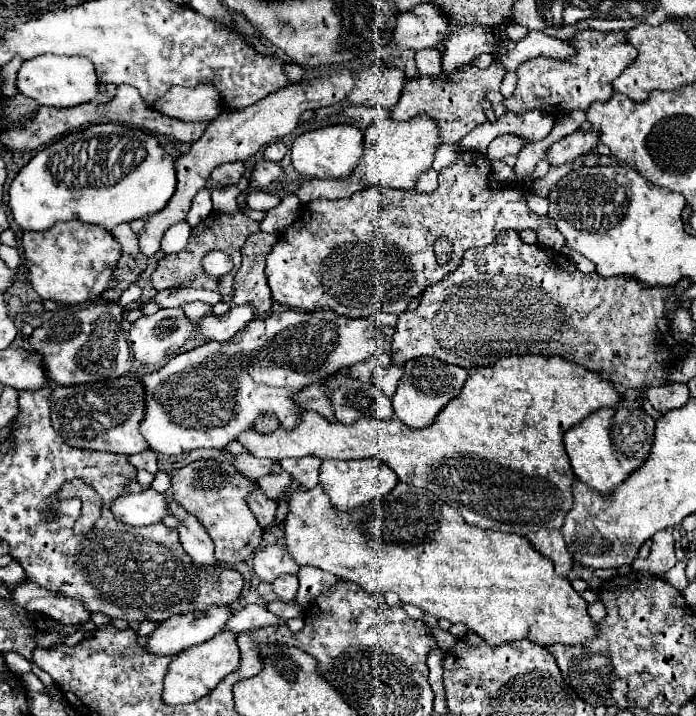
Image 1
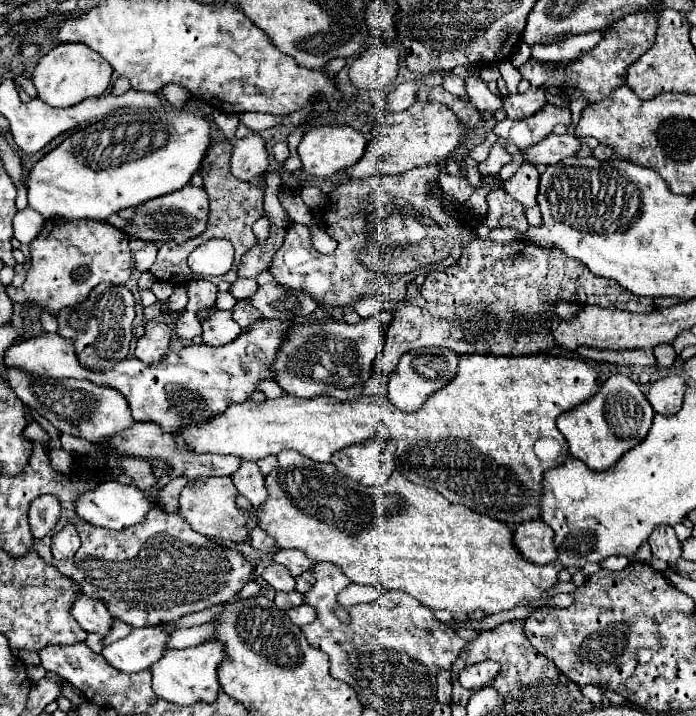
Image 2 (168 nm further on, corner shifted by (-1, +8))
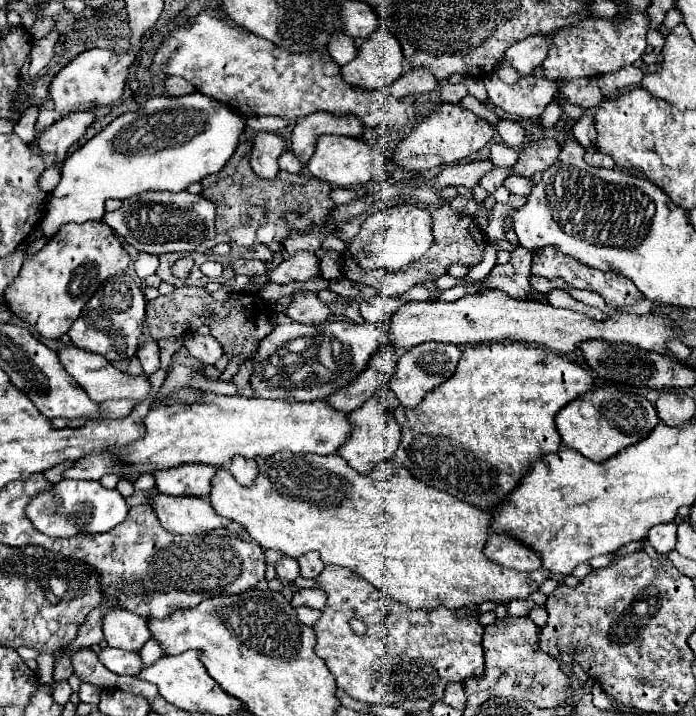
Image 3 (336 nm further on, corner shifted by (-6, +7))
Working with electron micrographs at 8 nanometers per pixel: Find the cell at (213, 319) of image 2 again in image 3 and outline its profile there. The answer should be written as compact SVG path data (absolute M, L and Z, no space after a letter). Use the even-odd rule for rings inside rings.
M189 334L189 338L183 338L183 346L191 352L191 356L195 356L199 360L199 364L203 368L213 366L223 356L223 350L213 336Z

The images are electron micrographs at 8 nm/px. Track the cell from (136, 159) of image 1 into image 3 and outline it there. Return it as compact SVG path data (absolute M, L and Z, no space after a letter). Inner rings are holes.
M199 92L181 98L149 98L137 112L125 112L73 152L63 168L61 182L49 194L41 220L45 238L63 224L101 220L107 198L129 198L145 190L187 190L189 184L219 172L235 154L245 132L245 118Z

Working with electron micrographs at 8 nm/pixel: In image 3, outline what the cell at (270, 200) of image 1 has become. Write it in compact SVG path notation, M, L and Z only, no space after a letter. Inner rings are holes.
M327 252L321 260L321 276L325 280L337 280L341 274L341 252Z

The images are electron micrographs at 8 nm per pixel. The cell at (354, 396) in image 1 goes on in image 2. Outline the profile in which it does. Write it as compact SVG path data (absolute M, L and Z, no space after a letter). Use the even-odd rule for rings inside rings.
M366 317L356 325L294 325L276 359L276 381L288 395L306 399L326 395L346 401L362 397L382 345L384 331L374 317Z

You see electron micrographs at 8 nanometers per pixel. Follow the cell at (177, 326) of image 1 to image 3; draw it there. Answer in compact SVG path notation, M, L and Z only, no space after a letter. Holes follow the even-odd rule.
M149 340L149 342L141 344L141 348L137 350L137 358L141 360L145 374L153 374L155 370L159 370L159 346L157 346L157 342Z

